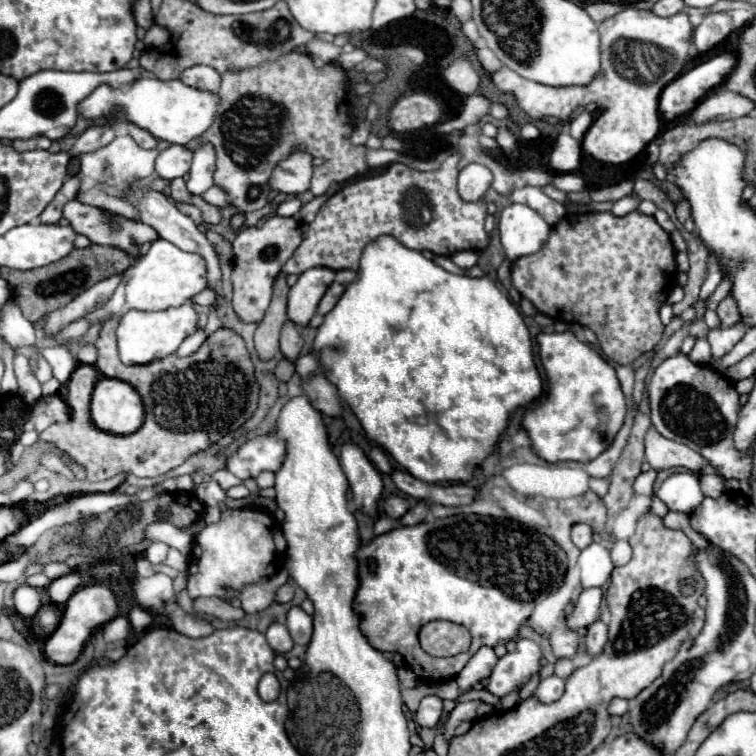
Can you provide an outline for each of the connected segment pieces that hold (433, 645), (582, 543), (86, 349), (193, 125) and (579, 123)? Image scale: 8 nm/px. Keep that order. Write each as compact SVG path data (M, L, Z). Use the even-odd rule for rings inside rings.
M437 620L429 622L419 632L421 648L431 656L455 656L469 650L471 636L465 626Z
M575 524L573 530L571 530L571 540L573 540L573 544L577 548L583 550L583 548L587 548L593 542L591 534L593 534L593 530L591 530L589 524Z
M94 345L82 346L78 352L78 358L81 363L95 364L97 360L97 350Z
M141 78L129 84L127 88L109 88L99 86L91 96L87 96L79 104L79 114L85 118L105 118L119 108L119 114L125 122L135 122L137 126L149 130L155 138L167 140L171 144L187 144L195 138L201 138L203 132L213 124L213 116L217 112L219 96L215 92L205 92L197 88L189 88L181 80L157 80L157 78Z
M581 112L573 122L571 122L571 136L575 138L575 140L581 140L583 136L585 136L585 132L589 130L589 126L591 126L591 122L593 122L593 118L591 118L591 112Z

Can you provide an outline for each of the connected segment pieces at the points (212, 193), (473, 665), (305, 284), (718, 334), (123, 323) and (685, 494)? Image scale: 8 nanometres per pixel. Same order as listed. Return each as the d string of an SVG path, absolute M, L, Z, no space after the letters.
M213 186L213 188L209 188L207 192L205 192L205 196L201 196L205 202L209 202L209 204L213 204L213 206L217 206L217 208L225 208L225 206L229 206L229 200L227 200L227 194L221 190L221 188L217 188L217 186Z
M481 646L473 658L467 662L467 666L461 670L461 674L455 678L461 692L467 692L471 690L473 686L477 686L485 676L491 674L491 670L495 668L497 664L497 656L493 652L493 648L485 648Z
M309 268L305 270L295 286L289 290L287 298L287 316L297 326L307 326L311 316L317 310L317 304L329 284L335 280L335 270L331 268Z
M735 324L731 328L725 328L725 330L709 330L709 344L711 344L711 352L713 352L713 358L721 358L723 354L727 354L735 342L741 340L741 336L745 334L745 326L743 324Z
M191 302L177 308L167 308L165 312L141 312L129 310L119 318L117 326L117 348L123 364L147 364L173 354L179 344L197 330L197 314Z
M689 472L671 474L657 490L657 498L661 498L669 506L669 510L691 514L703 500L703 492L699 490L699 478Z

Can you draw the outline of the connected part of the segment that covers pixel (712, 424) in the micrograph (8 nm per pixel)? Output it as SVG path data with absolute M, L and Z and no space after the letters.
M677 354L667 358L653 372L647 394L651 406L651 424L661 436L699 452L723 478L749 478L753 450L739 454L733 446L733 430L741 404L739 394L729 378L709 366L693 364L685 354Z

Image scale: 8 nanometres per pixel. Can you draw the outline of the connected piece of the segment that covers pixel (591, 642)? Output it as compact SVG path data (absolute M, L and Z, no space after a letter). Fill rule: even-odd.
M597 620L597 622L593 622L593 624L587 628L587 636L585 636L587 652L589 652L591 656L601 654L605 642L607 642L607 624L605 624L603 620Z

